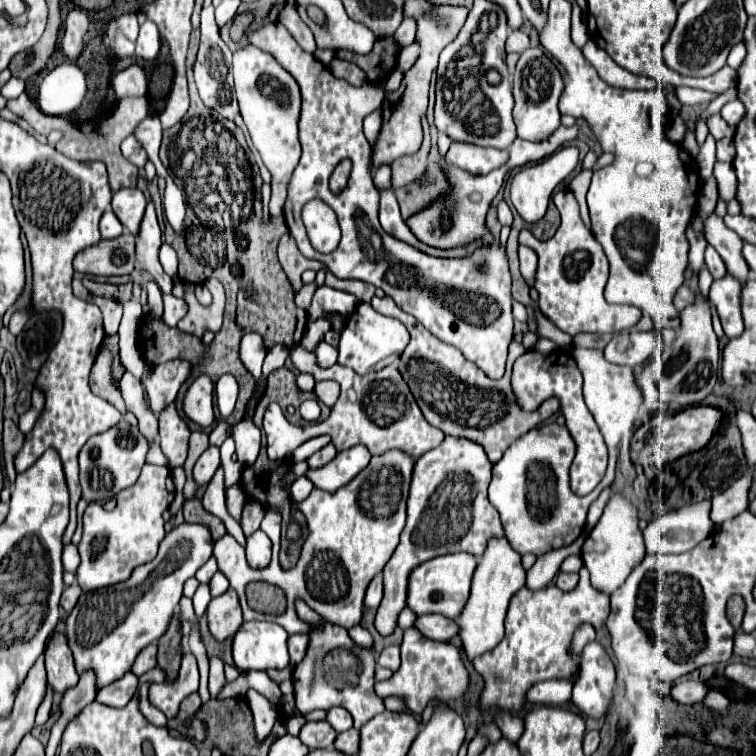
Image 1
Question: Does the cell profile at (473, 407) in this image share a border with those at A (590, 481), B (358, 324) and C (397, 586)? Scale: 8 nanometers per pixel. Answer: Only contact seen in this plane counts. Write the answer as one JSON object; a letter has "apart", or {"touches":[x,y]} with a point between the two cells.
{"A":{"touches":[516,397]},"B":{"touches":[400,322]},"C":{"touches":[474,442]}}

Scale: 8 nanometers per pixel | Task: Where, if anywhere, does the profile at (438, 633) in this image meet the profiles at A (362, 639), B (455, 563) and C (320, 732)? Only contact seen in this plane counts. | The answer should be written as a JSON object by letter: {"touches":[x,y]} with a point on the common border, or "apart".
{"A":"apart","B":{"touches":[438,613]},"C":"apart"}

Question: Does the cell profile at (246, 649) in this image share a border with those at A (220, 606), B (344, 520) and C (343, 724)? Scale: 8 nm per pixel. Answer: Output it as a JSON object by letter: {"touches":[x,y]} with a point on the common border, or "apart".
{"A":{"touches":[238,630]},"B":{"touches":[269,621]},"C":"apart"}

